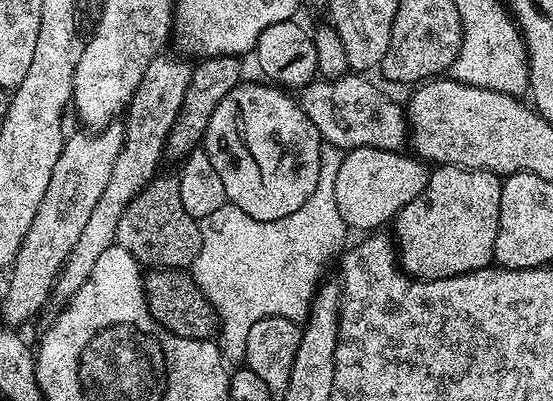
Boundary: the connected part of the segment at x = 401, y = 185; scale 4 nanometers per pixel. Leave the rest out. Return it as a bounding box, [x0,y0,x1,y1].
[334,148,431,232]

